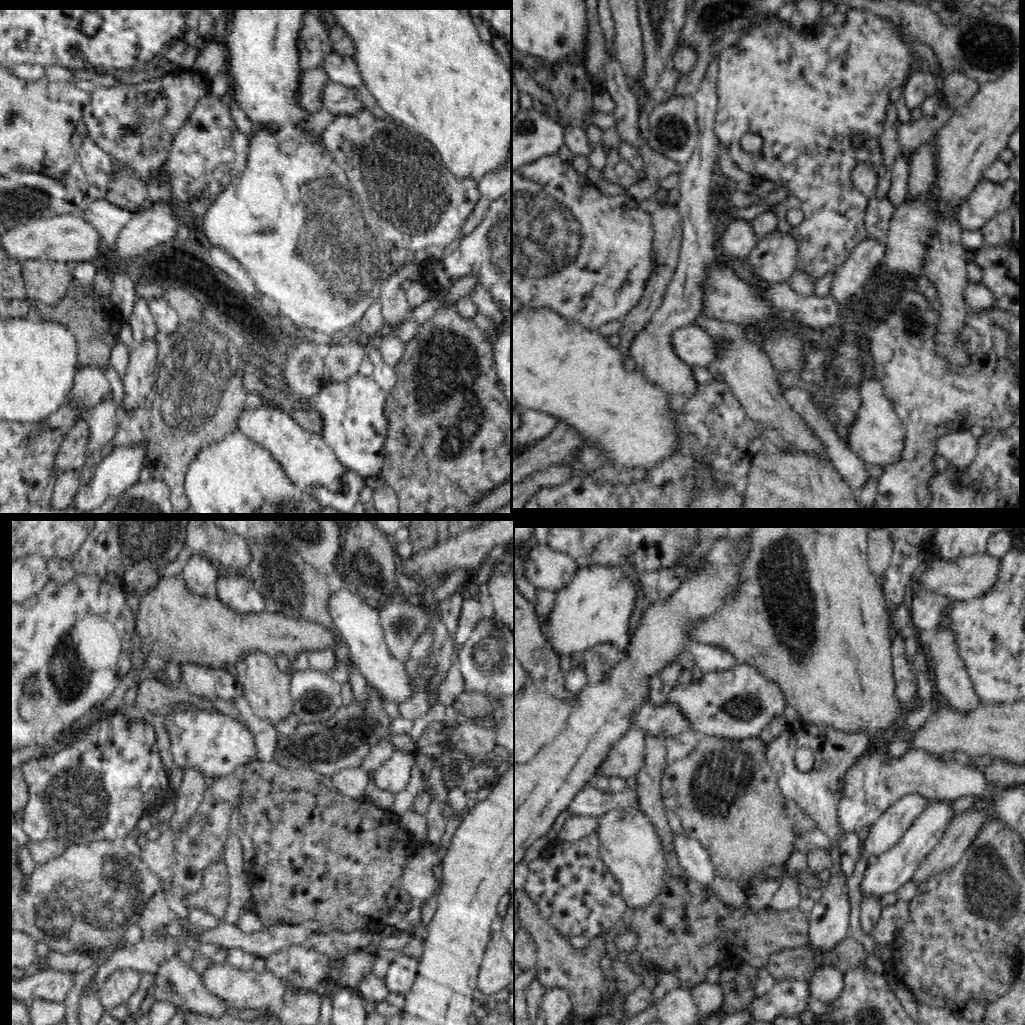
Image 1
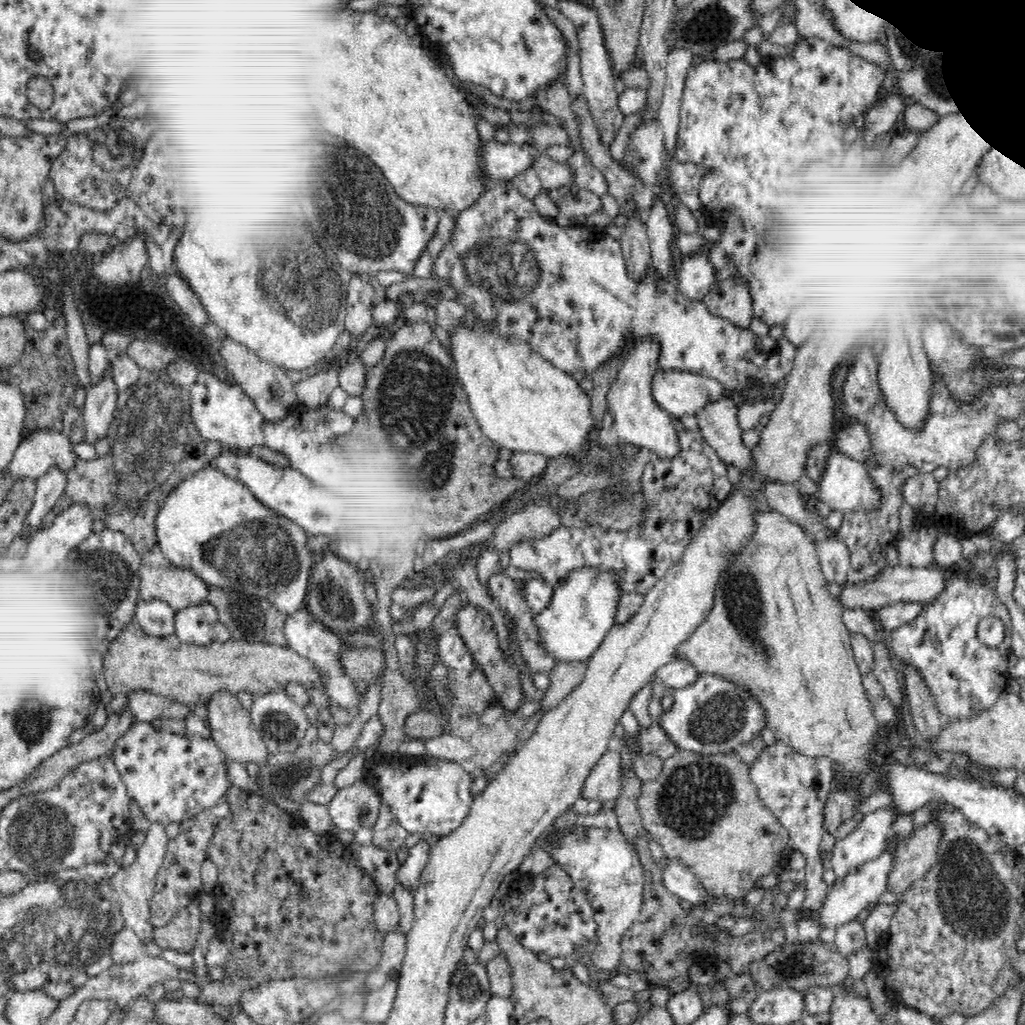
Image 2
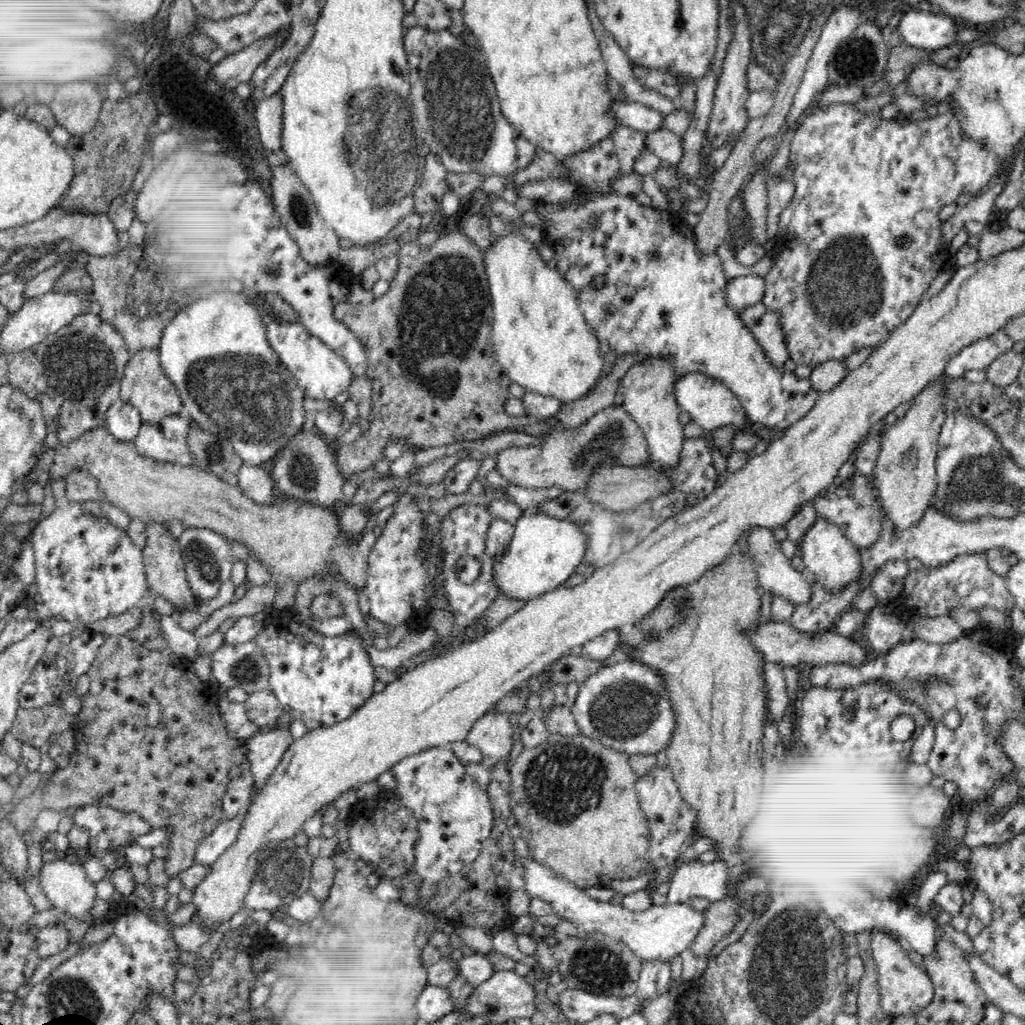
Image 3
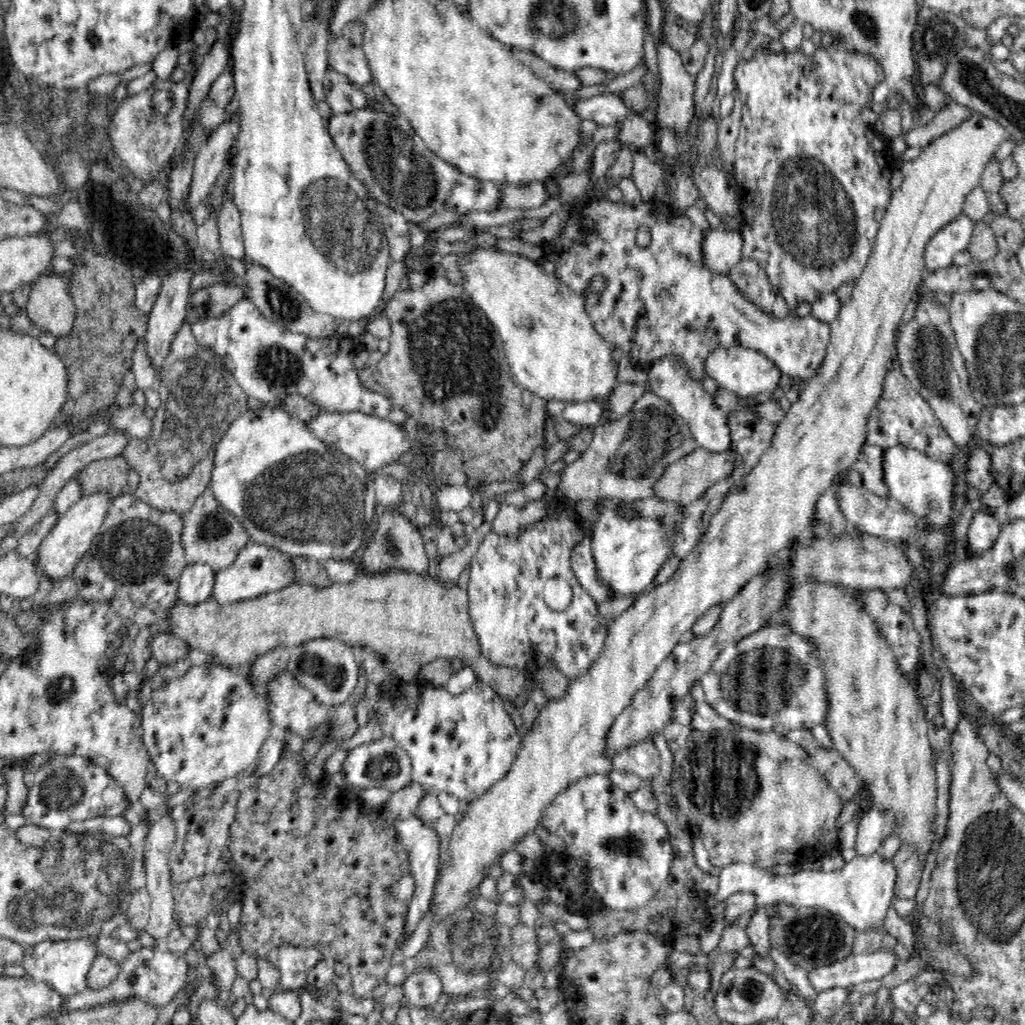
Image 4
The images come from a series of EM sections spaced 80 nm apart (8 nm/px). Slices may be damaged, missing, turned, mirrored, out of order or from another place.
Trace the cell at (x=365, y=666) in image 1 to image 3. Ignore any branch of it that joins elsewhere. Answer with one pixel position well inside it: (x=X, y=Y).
(x=257, y=483)

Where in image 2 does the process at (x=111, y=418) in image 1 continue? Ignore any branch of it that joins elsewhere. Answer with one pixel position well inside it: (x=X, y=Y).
(x=51, y=489)

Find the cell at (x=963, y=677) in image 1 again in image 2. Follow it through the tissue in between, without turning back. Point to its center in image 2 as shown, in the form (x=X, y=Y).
(x=918, y=700)

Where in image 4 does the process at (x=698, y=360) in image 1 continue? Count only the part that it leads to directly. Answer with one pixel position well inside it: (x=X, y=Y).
(x=737, y=369)

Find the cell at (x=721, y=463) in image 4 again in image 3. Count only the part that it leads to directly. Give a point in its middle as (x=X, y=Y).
(x=622, y=490)

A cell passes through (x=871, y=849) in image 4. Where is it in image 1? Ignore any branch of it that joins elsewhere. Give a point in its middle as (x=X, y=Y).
(x=890, y=828)

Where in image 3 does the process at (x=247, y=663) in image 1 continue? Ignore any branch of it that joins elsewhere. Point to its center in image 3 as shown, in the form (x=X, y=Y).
(x=164, y=565)

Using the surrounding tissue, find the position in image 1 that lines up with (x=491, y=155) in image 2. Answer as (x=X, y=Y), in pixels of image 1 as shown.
(x=536, y=129)

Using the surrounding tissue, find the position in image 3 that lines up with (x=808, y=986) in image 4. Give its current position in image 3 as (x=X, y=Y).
(x=576, y=1009)

